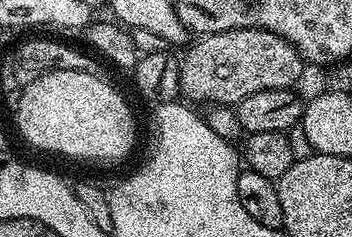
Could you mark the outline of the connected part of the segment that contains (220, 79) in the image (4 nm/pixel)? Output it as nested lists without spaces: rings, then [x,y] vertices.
[[[234,29],[209,33],[200,36],[196,41],[199,42],[195,46],[192,44],[186,50],[187,54],[182,54],[179,66],[179,91],[188,102],[207,101],[206,103],[211,105],[234,107],[241,99],[249,95],[257,95],[257,91],[273,91],[298,86],[298,81],[303,77],[305,62],[299,52],[285,39],[281,39],[281,35],[271,33],[268,29]]]

